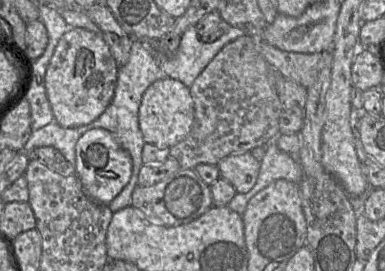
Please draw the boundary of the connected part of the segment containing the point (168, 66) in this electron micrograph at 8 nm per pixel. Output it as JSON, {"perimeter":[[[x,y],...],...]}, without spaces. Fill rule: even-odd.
{"perimeter":[[[235,26],[230,28],[216,41],[203,42],[195,27],[183,34],[178,50],[173,55],[164,55],[156,49],[154,42],[147,44],[151,48],[159,67],[166,77],[178,80],[191,87],[195,79],[228,43],[245,35],[245,31]]]}

